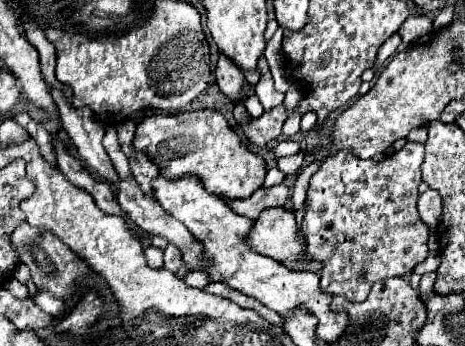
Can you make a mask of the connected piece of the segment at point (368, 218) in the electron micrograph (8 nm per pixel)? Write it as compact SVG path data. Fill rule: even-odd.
M405 143L401 151L393 153L393 155L387 155L387 157L381 157L381 159L359 159L355 157L353 153L349 151L339 151L335 155L329 155L323 159L321 167L311 175L311 181L309 181L309 187L307 187L307 201L305 201L305 217L303 217L303 231L305 231L305 237L307 237L307 255L309 259L317 261L321 265L321 287L333 295L343 295L347 301L365 301L373 283L379 281L379 279L385 279L385 277L401 277L405 273L411 273L411 269L421 263L425 257L427 257L427 235L429 235L429 229L427 225L421 221L419 213L417 213L417 197L419 197L419 183L423 181L421 179L421 159L423 159L423 145L421 143Z

